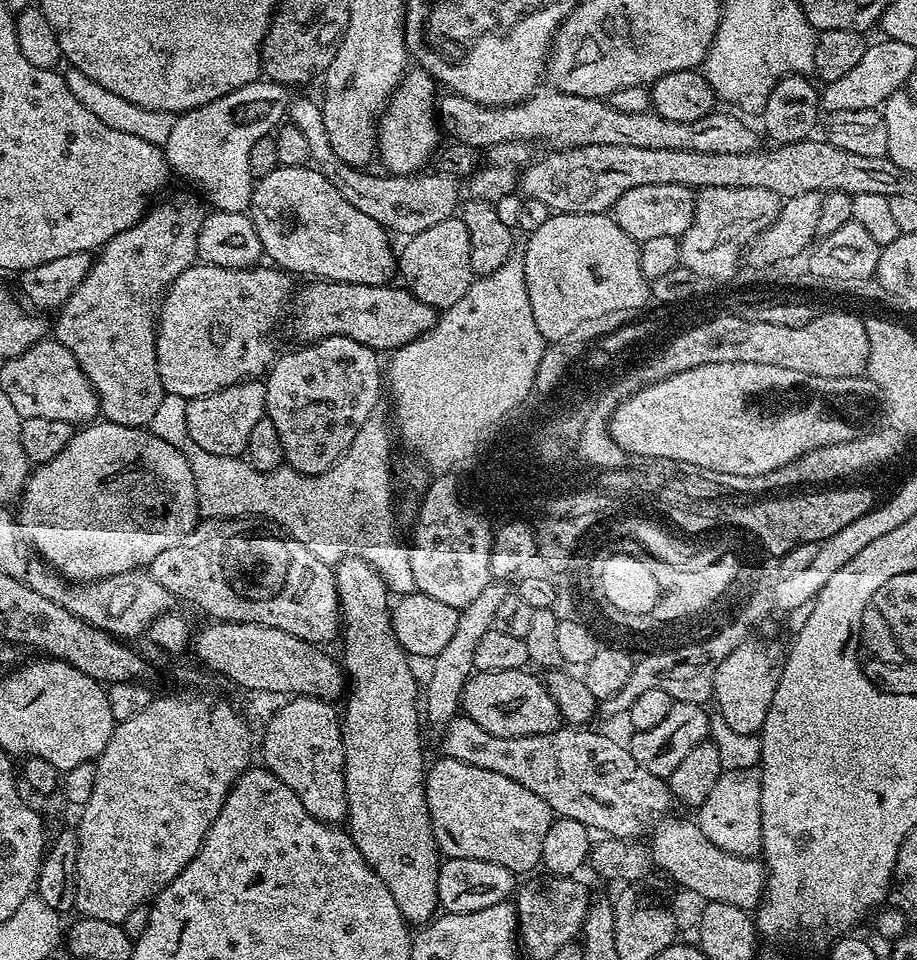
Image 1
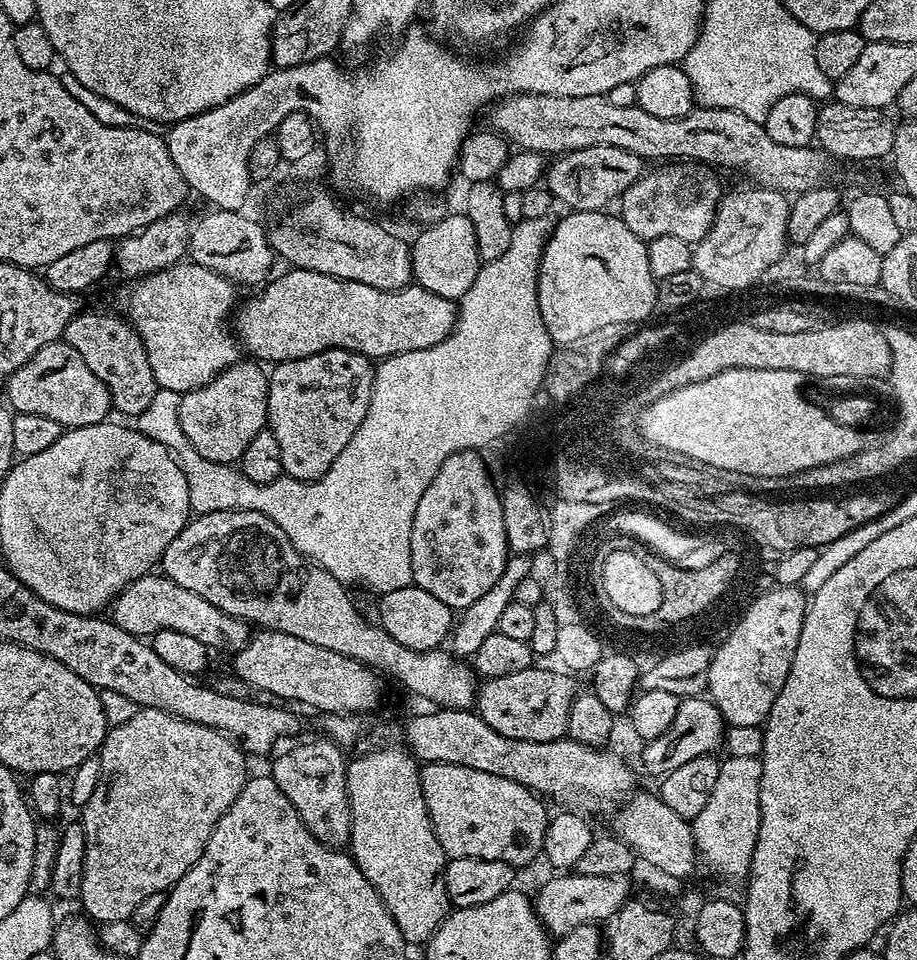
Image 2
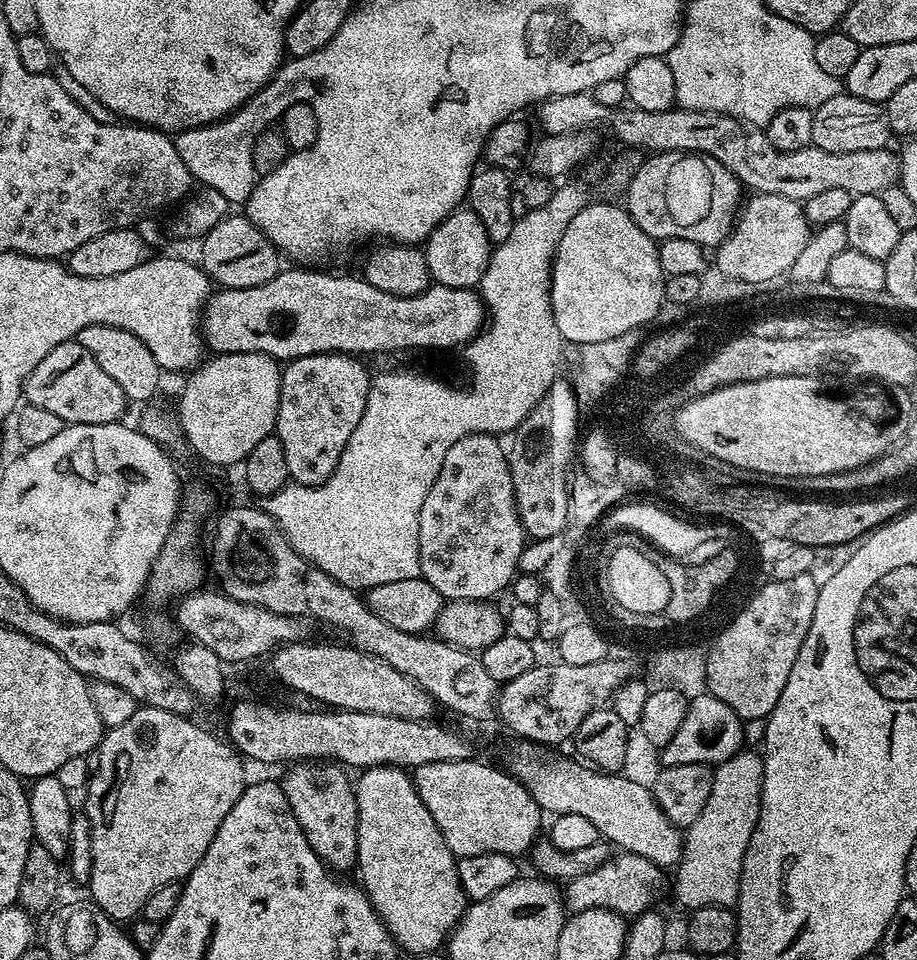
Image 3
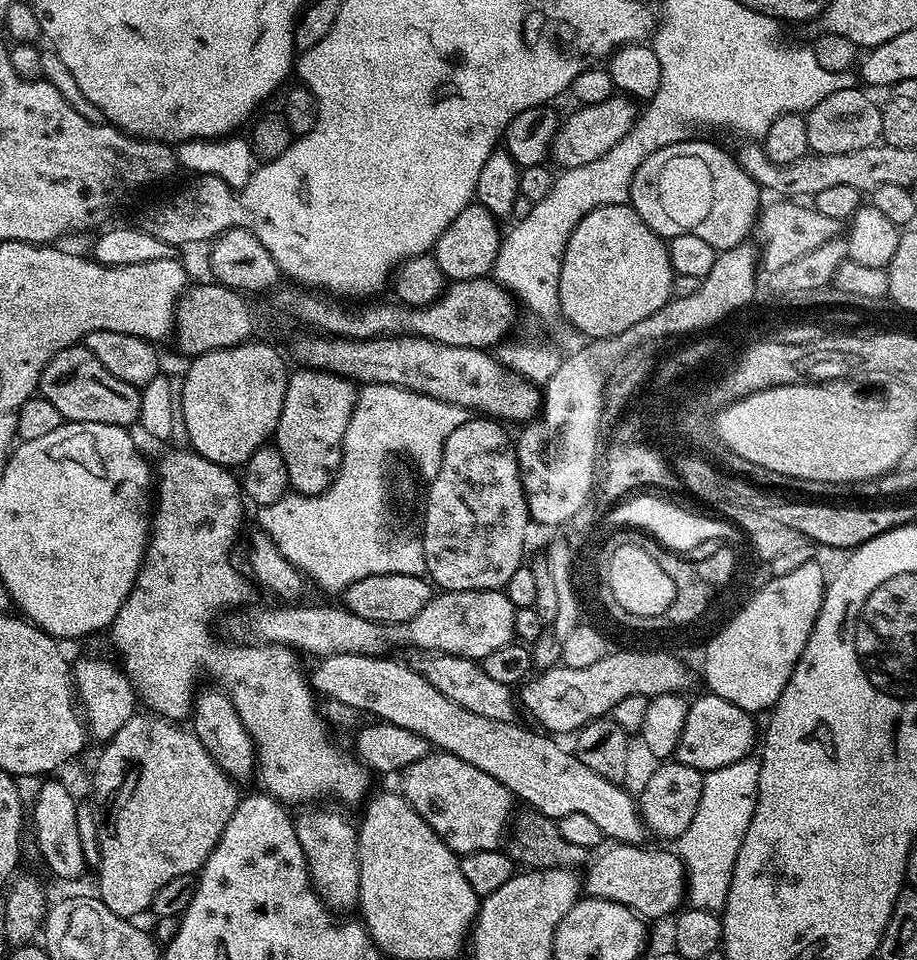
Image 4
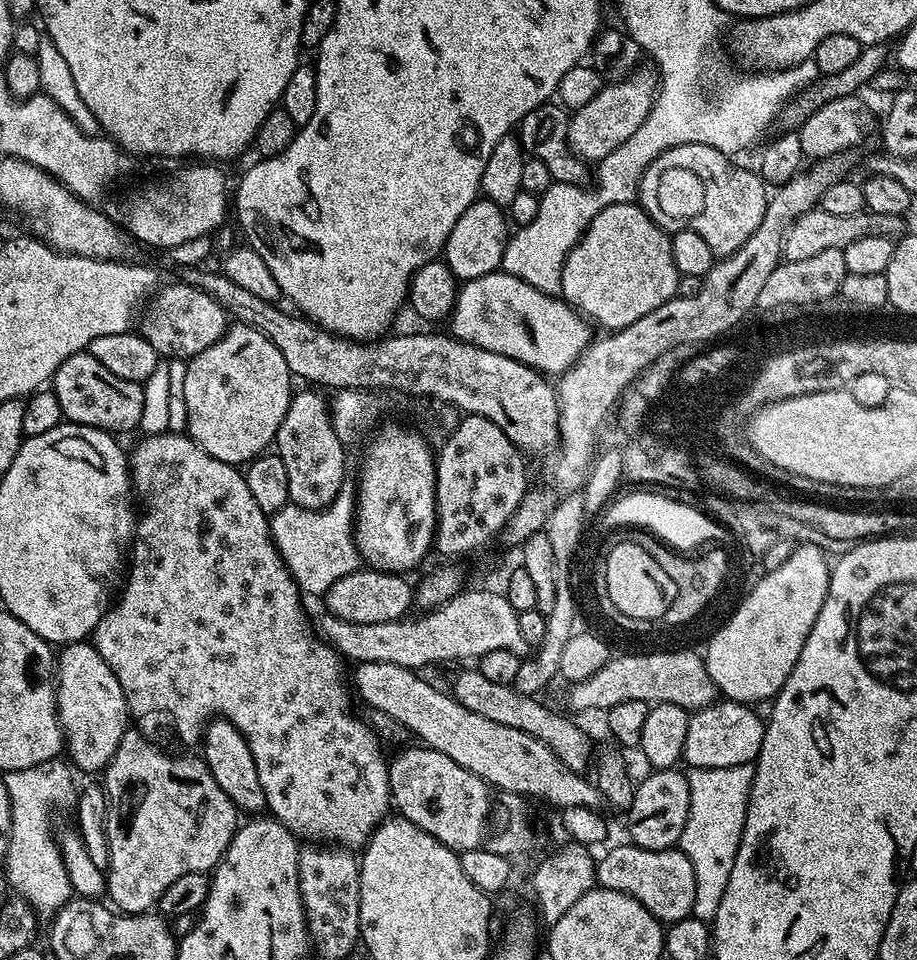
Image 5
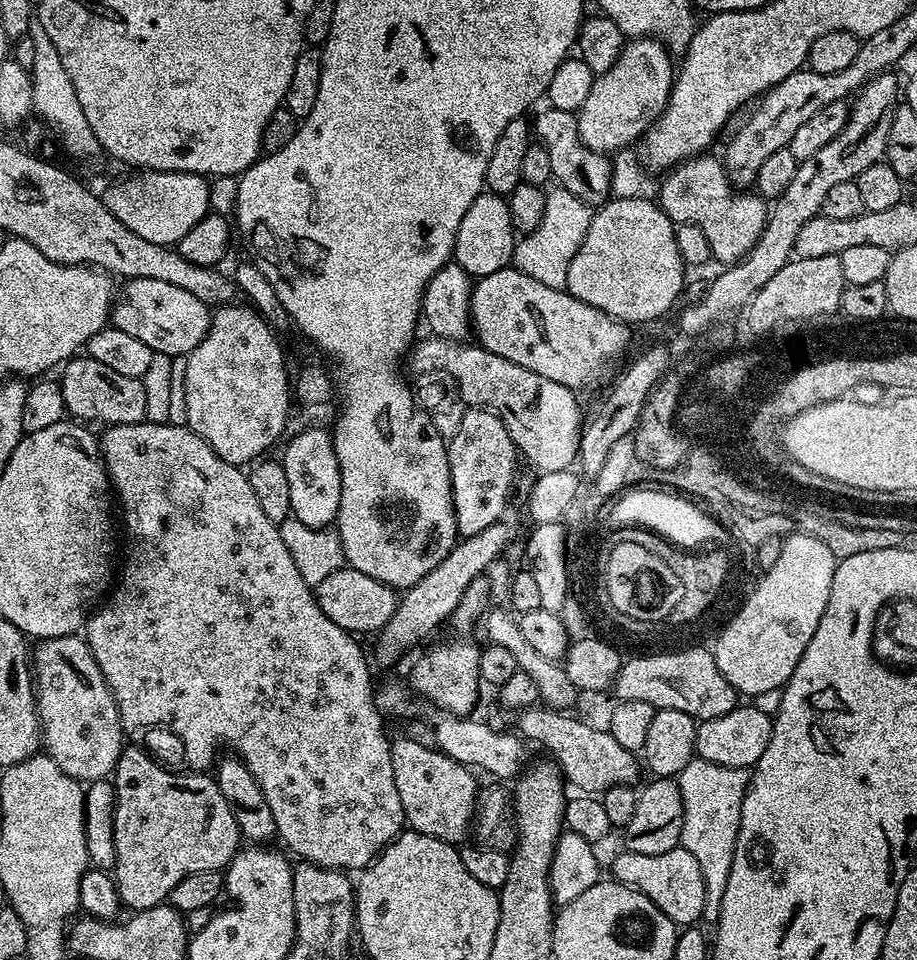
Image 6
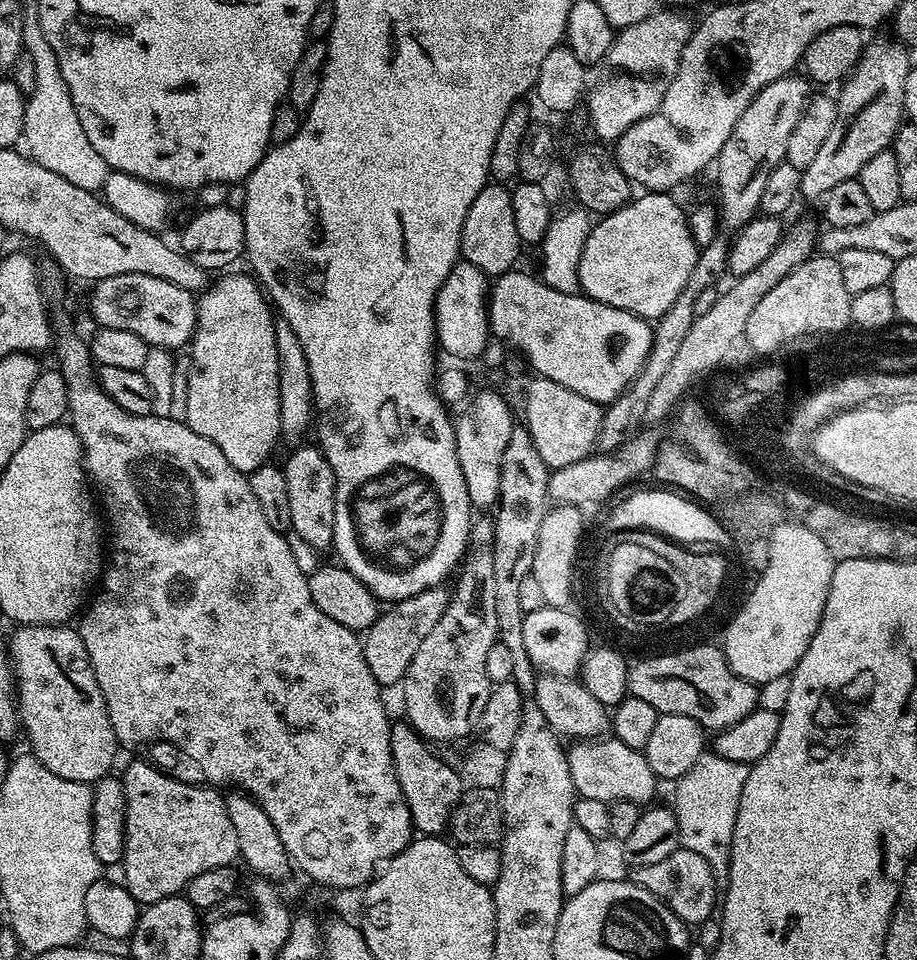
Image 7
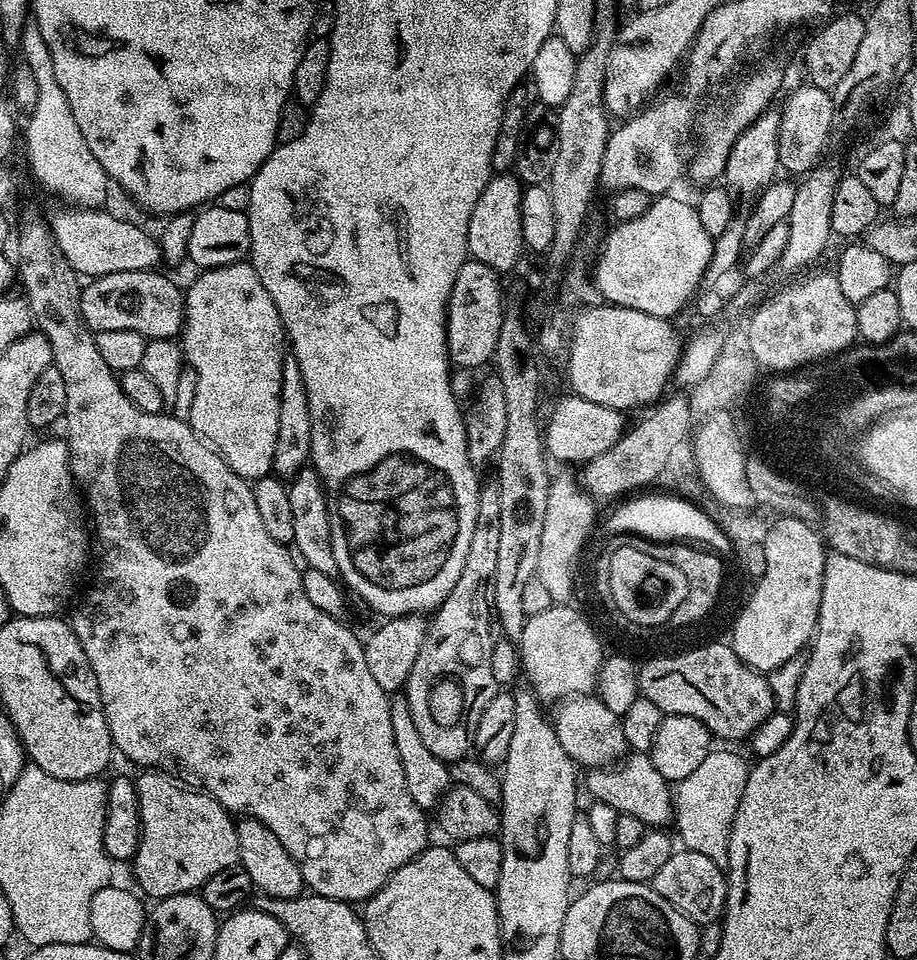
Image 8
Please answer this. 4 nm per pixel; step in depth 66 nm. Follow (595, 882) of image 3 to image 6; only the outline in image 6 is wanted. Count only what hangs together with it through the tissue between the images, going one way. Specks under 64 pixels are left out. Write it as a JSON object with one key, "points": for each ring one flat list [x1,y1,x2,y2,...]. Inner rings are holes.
{"points":[[676,847,666,854,634,854,627,850,612,860,611,879,615,883,638,890,678,926,692,926,702,917,702,906,706,900,706,888,702,882,702,870,690,850]]}

